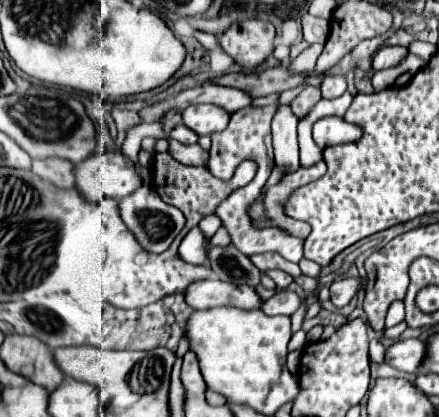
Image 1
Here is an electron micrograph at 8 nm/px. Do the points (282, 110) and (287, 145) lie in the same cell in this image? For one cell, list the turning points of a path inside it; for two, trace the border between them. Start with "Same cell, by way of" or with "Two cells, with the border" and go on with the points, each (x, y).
Same cell, by way of (284, 146)

